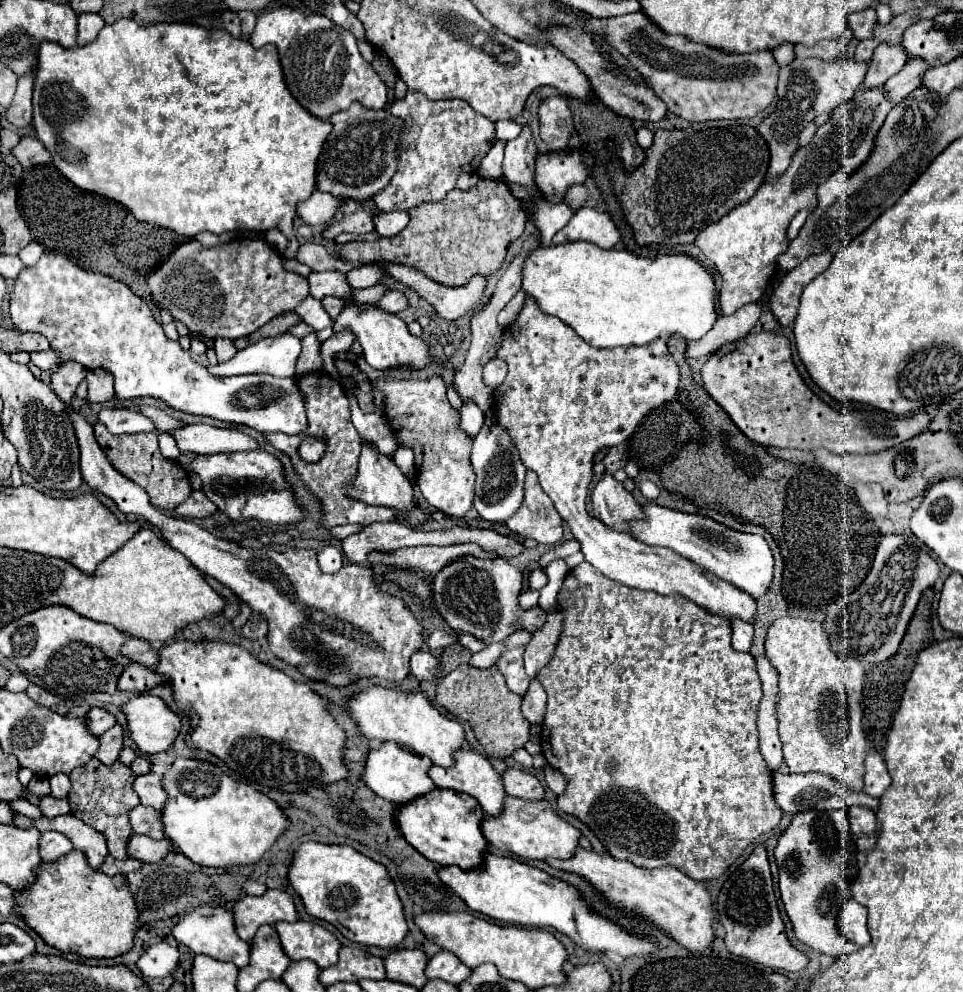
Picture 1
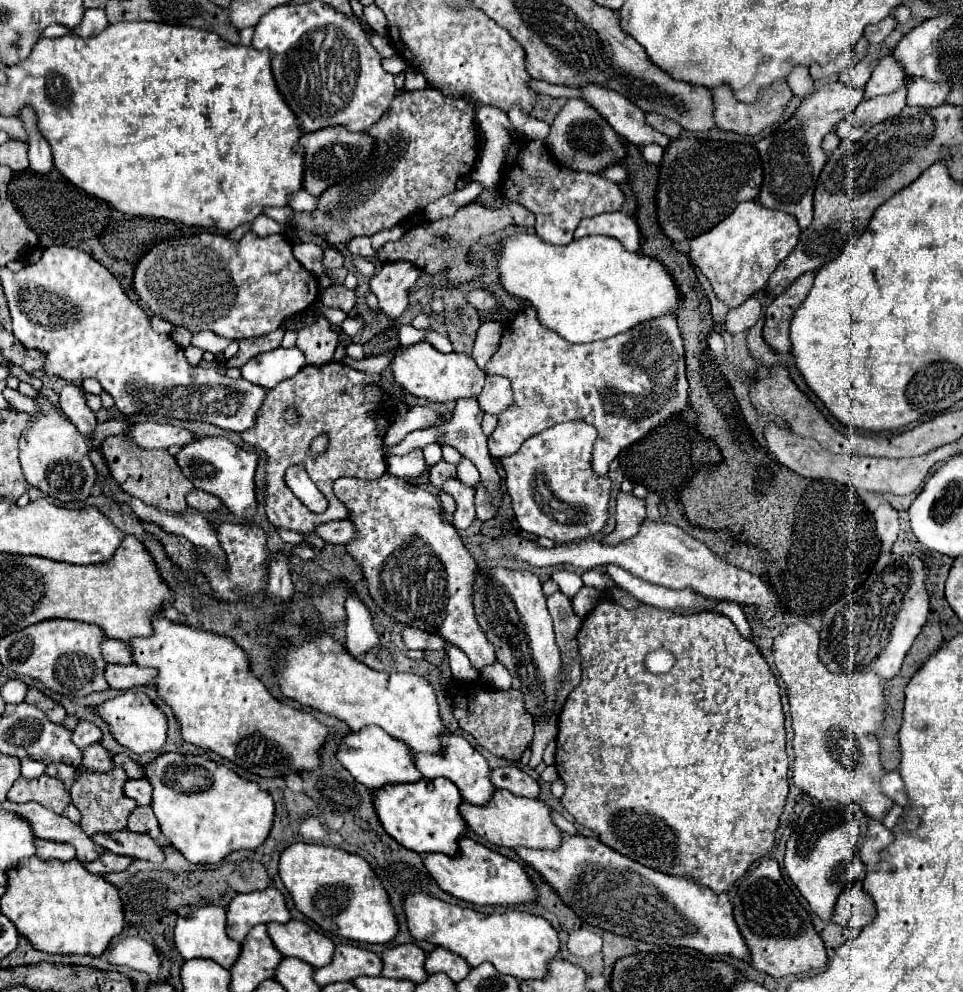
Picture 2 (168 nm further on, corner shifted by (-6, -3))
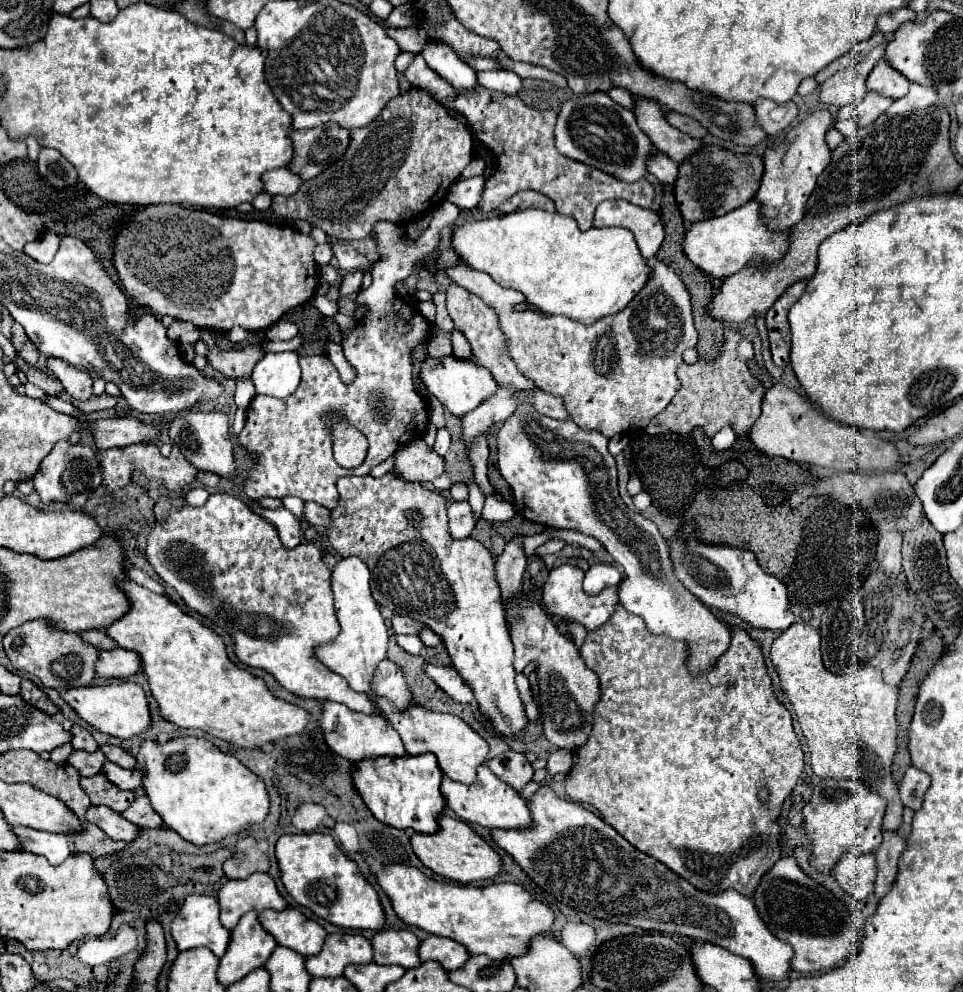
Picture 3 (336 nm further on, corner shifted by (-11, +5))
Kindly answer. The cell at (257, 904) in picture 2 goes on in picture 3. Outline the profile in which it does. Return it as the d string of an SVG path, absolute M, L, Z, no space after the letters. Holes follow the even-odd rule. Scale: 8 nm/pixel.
M252 873L244 881L228 881L218 891L218 903L220 921L228 931L232 931L248 911L282 911L286 907L284 897L278 893L278 887L268 873Z

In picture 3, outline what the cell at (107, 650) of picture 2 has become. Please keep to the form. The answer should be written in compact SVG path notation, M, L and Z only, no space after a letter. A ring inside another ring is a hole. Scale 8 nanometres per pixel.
M96 629L96 631L86 631L84 635L82 635L82 639L84 641L88 641L88 643L92 643L96 649L114 649L116 647L116 643L114 643L114 639L110 639L108 635L106 635L106 631L104 629Z

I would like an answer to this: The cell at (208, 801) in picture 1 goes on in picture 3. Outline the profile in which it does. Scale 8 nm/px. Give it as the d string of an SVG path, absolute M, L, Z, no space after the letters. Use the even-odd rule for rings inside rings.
M180 737L170 739L168 743L144 741L134 757L138 761L136 767L144 773L144 791L154 811L164 819L164 825L168 829L176 831L192 845L210 845L222 841L228 835L244 833L252 825L260 825L268 815L270 797L264 781L256 777L248 767L244 767L236 757L222 753L204 737Z

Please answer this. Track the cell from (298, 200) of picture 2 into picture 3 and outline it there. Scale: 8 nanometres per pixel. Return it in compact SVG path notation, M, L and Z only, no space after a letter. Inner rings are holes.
M274 169L264 175L266 193L270 195L294 195L300 185L304 183L296 173L290 173L290 169Z

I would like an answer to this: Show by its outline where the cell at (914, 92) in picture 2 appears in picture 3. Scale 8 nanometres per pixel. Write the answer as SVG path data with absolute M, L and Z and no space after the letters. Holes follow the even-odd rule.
M910 83L910 91L908 95L904 95L902 99L896 99L892 103L892 107L888 109L890 115L902 115L920 107L930 107L938 101L938 91L936 87L922 87L918 83Z

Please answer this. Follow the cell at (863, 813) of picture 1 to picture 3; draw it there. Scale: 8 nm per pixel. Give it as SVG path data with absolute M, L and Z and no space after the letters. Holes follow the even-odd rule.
M884 831L882 837L884 837L882 845L874 851L876 869L878 869L876 883L874 883L874 893L876 893L878 899L894 883L894 879L896 879L896 863L898 863L898 857L900 857L904 845L906 845L902 835L896 833L896 831Z

